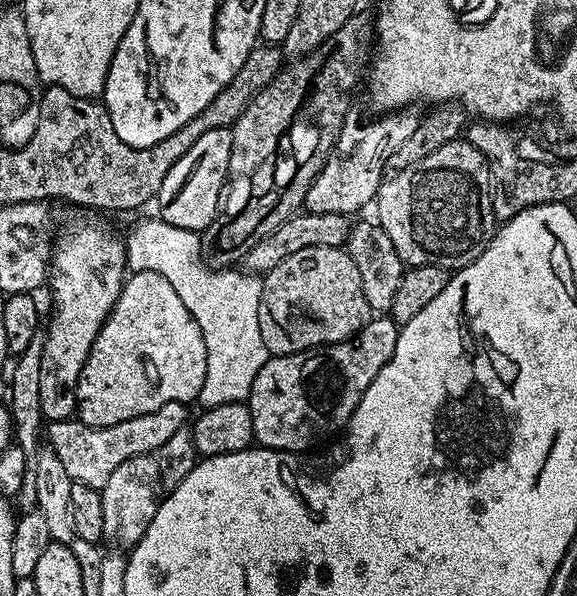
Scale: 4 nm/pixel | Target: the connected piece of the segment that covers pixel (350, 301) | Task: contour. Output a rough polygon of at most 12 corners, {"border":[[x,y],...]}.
{"border":[[344,247],[264,273],[275,356],[349,340],[371,318]]}

